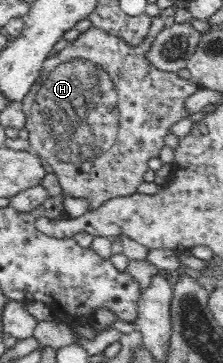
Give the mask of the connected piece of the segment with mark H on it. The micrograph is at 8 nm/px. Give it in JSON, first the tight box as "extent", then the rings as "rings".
{"extent":[19,17,202,212],"rings":[[[165,17],[153,19],[148,39],[138,47],[130,47],[95,27],[82,33],[76,41],[69,42],[66,49],[44,63],[41,75],[20,102],[19,108],[26,116],[24,128],[28,131],[31,149],[53,167],[66,195],[88,200],[88,212],[97,210],[109,199],[136,194],[138,186],[145,182],[148,162],[162,155],[165,138],[172,134],[173,125],[181,119],[190,119],[192,113],[187,110],[185,99],[202,88],[194,80],[162,72],[150,64],[147,54],[152,43],[166,29]]]}

